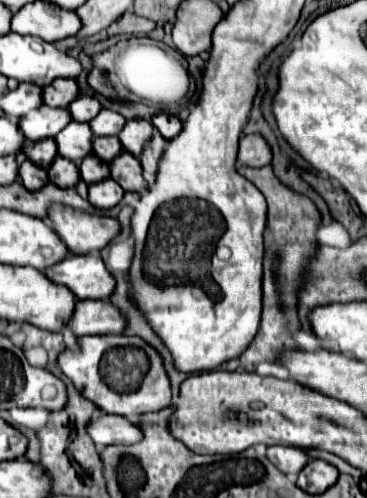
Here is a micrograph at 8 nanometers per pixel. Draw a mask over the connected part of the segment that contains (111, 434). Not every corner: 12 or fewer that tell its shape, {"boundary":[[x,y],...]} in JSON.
{"boundary":[[122,415],[90,419],[86,433],[98,451],[138,443],[140,429]]}

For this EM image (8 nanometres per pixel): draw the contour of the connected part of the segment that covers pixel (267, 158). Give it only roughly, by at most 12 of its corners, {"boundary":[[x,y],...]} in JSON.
{"boundary":[[260,135],[240,139],[238,161],[264,167],[272,151]]}

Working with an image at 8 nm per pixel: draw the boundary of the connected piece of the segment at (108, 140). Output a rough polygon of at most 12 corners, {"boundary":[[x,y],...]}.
{"boundary":[[92,137],[92,151],[110,163],[122,151],[118,137]]}

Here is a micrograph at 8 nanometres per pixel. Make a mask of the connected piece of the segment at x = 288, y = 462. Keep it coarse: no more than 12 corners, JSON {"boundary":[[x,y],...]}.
{"boundary":[[268,447],[266,457],[290,479],[310,461],[296,447]]}

